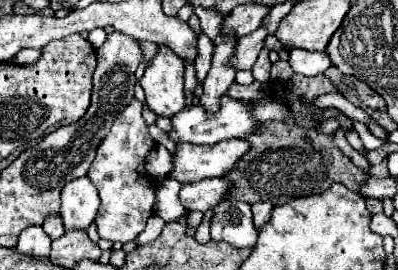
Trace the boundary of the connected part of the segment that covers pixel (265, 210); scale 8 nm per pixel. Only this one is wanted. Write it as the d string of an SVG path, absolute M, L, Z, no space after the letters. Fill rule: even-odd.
M268 202L252 204L252 220L254 220L256 228L262 228L270 220L270 212L272 212L272 204L268 204Z

